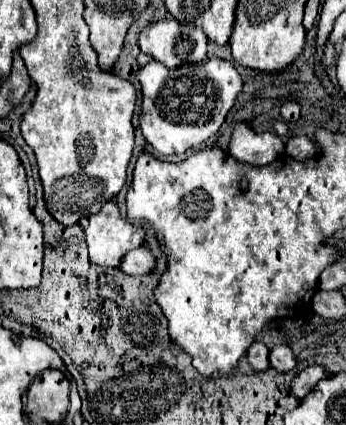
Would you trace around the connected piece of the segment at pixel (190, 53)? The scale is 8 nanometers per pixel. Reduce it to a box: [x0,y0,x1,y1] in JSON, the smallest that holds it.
[139,17,207,67]

